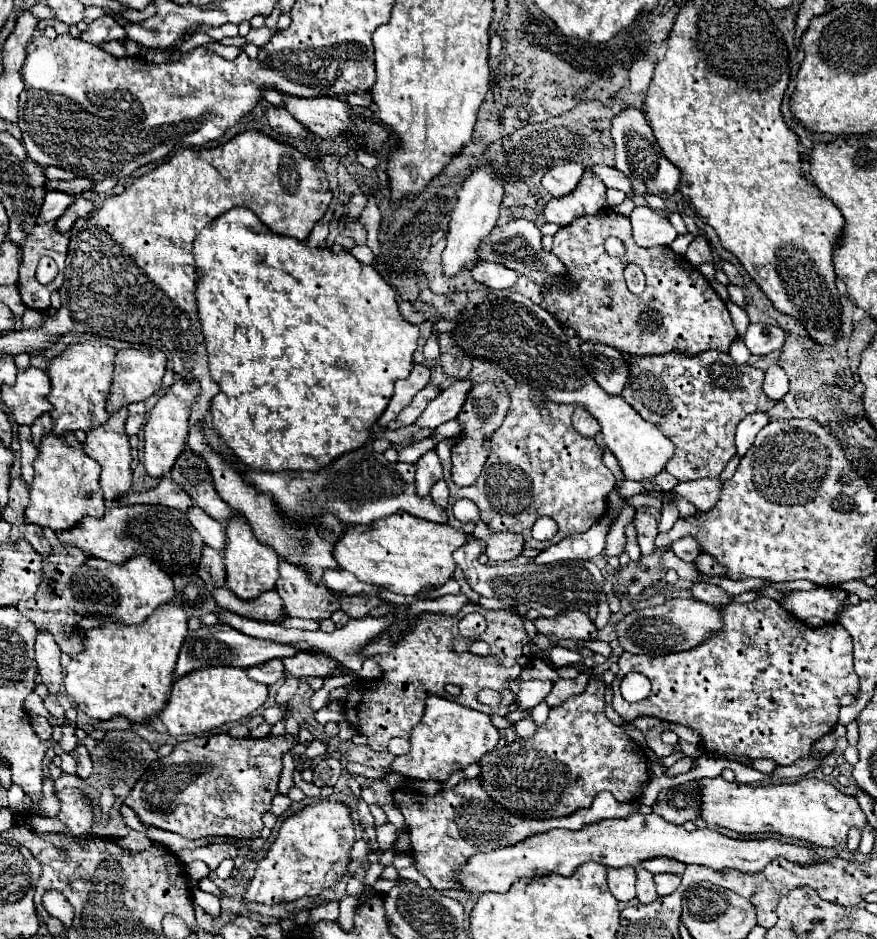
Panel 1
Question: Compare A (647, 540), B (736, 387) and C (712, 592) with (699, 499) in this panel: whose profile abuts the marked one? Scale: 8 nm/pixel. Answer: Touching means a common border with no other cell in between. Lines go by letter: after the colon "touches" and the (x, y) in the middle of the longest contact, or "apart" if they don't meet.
A: apart
B: touches (698, 478)
C: apart

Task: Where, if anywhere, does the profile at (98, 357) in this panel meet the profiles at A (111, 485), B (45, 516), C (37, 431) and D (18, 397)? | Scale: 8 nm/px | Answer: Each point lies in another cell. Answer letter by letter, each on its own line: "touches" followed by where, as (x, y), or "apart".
A: touches (99, 425)
B: touches (62, 435)
C: touches (51, 424)
D: touches (49, 391)

